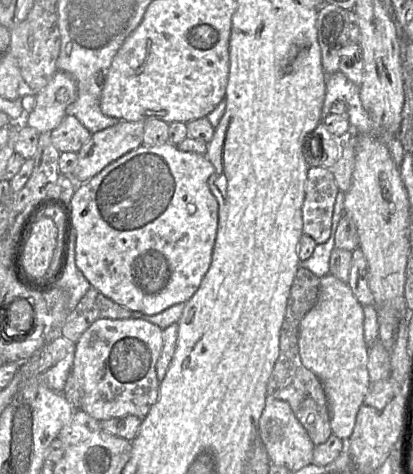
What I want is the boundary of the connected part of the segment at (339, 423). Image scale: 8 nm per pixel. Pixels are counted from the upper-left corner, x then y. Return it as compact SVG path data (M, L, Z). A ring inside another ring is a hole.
M329 273L320 278L317 303L306 313L299 325L298 347L302 364L312 371L323 385L332 433L346 442L353 432L357 413L371 384L367 369L368 347L364 338L363 306L355 298L347 283Z

